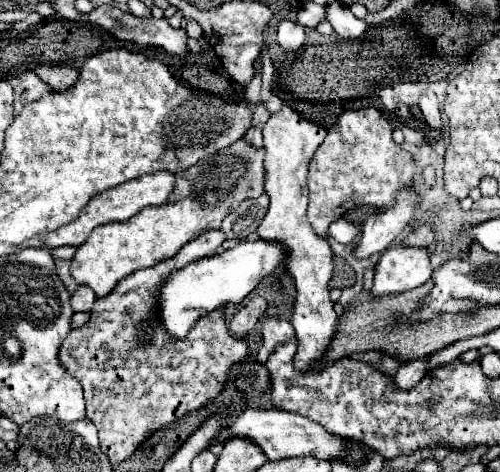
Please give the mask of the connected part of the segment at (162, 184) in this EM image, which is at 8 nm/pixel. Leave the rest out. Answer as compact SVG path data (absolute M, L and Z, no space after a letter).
M149 173L147 177L137 177L137 179L131 179L131 181L123 183L123 185L117 185L113 189L107 189L107 191L101 193L101 197L95 197L93 201L89 201L85 205L85 209L79 213L79 217L71 225L65 225L63 229L59 229L55 233L45 235L45 245L47 247L59 247L59 245L79 247L83 241L87 241L89 233L97 225L127 221L145 207L157 207L157 205L167 203L167 197L173 191L173 185L175 185L175 173Z

